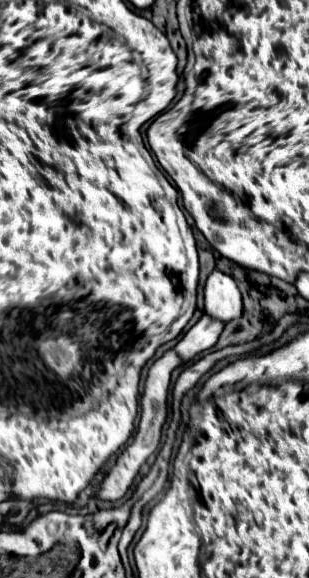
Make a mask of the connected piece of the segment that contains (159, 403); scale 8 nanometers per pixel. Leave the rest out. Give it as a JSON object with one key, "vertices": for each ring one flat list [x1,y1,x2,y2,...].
{"vertices":[[171,348,167,350,159,360,155,360,149,370,147,370,147,378,145,378,145,386,139,398,139,406,141,406,141,414,139,414,139,424,135,430,135,436,129,440,129,444,119,452,119,456,115,458,113,468,109,468,109,472,103,476,103,480,95,486,95,496,99,500,119,500,125,496,125,492,129,490,129,486,133,484,139,468,145,464,145,460,157,452,159,442,161,442,161,430,169,412,167,406,167,396,169,396,169,382,171,382,171,372,181,364,179,354]]}

